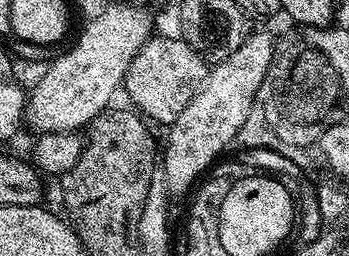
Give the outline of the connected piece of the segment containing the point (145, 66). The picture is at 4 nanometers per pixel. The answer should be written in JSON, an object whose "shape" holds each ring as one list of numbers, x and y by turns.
{"shape":[[154,35,140,48,124,76,123,90,142,115,169,126,189,104,209,71,207,62,182,37]]}

